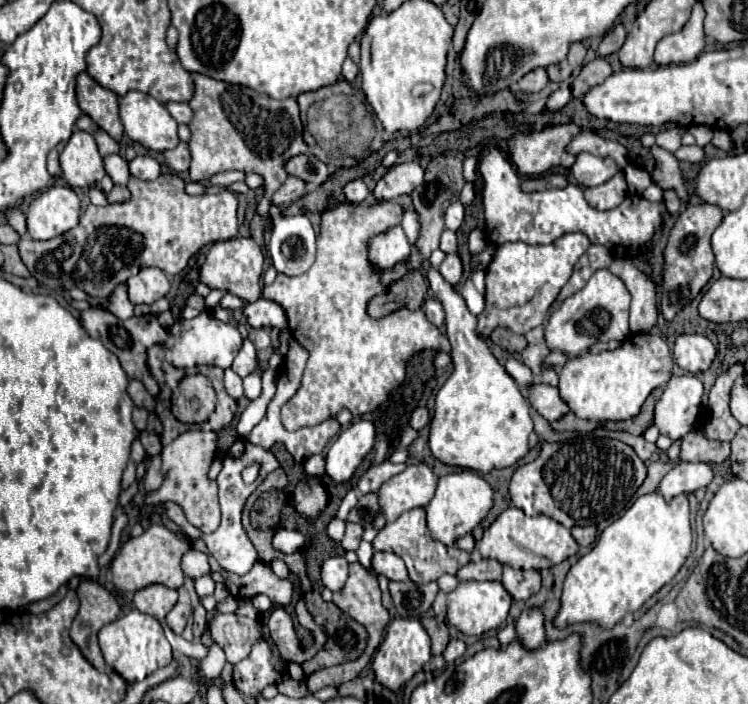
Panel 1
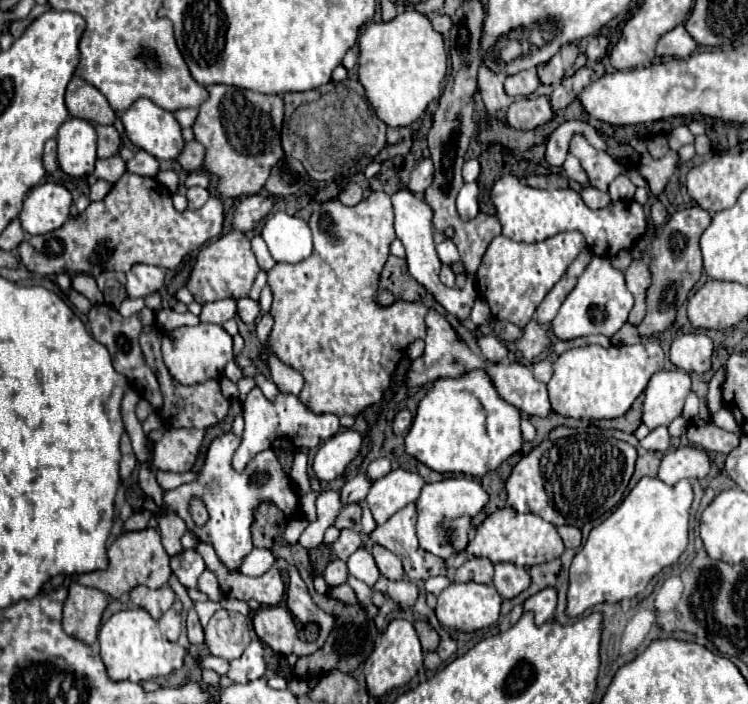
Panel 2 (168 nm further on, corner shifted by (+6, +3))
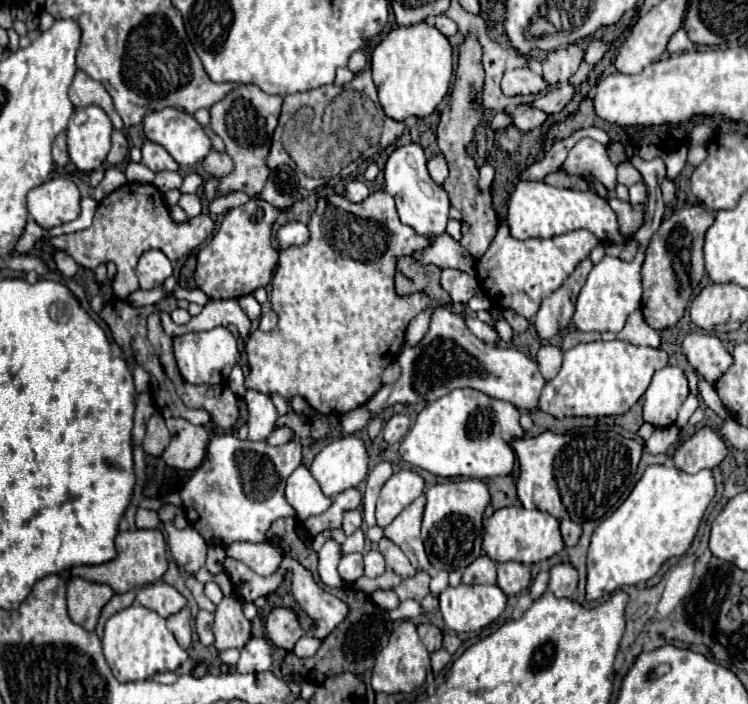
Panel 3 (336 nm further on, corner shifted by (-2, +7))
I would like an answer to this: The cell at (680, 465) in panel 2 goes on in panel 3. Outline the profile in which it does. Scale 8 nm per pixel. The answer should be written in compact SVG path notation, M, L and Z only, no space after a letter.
M703 427L675 449L671 461L685 473L697 473L701 469L717 467L725 455L727 447L721 435L717 435L717 431L711 427Z

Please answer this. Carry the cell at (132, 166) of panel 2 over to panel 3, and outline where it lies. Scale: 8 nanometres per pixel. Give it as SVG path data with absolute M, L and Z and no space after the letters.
M145 141L141 151L143 151L141 163L155 173L159 173L159 171L177 171L177 167L179 167L177 161L161 145L157 145L153 141Z

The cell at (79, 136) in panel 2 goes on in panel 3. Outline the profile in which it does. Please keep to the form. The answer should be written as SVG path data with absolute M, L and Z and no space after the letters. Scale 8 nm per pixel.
M101 107L75 109L67 125L67 149L79 171L91 173L103 165L111 147L111 131L113 125Z

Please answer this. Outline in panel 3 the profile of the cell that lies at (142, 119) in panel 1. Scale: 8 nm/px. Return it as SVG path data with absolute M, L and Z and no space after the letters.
M171 107L147 113L143 117L143 133L149 141L165 147L179 165L195 165L211 149L209 137L193 115Z

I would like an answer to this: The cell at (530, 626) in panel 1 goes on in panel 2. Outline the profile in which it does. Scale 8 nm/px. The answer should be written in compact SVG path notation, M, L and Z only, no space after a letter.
M553 587L541 589L533 597L529 597L523 603L523 607L527 611L533 611L535 613L535 623L537 625L553 619L553 613L555 613L555 607L557 607L557 589L553 589Z

